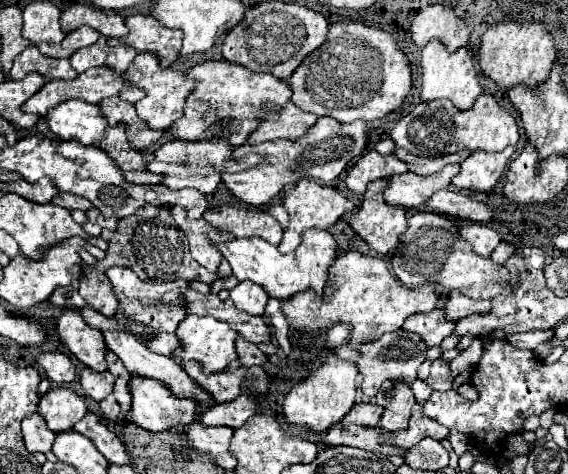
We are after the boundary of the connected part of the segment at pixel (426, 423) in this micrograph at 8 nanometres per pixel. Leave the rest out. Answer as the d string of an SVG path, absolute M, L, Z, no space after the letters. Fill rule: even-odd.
M414 404L412 408L412 416L410 416L410 422L408 422L408 428L402 430L402 432L396 432L394 434L396 440L388 440L400 448L412 448L414 444L418 444L422 438L430 436L434 440L442 440L448 436L448 428L442 426L440 422L428 418L422 414L420 410L420 404Z

